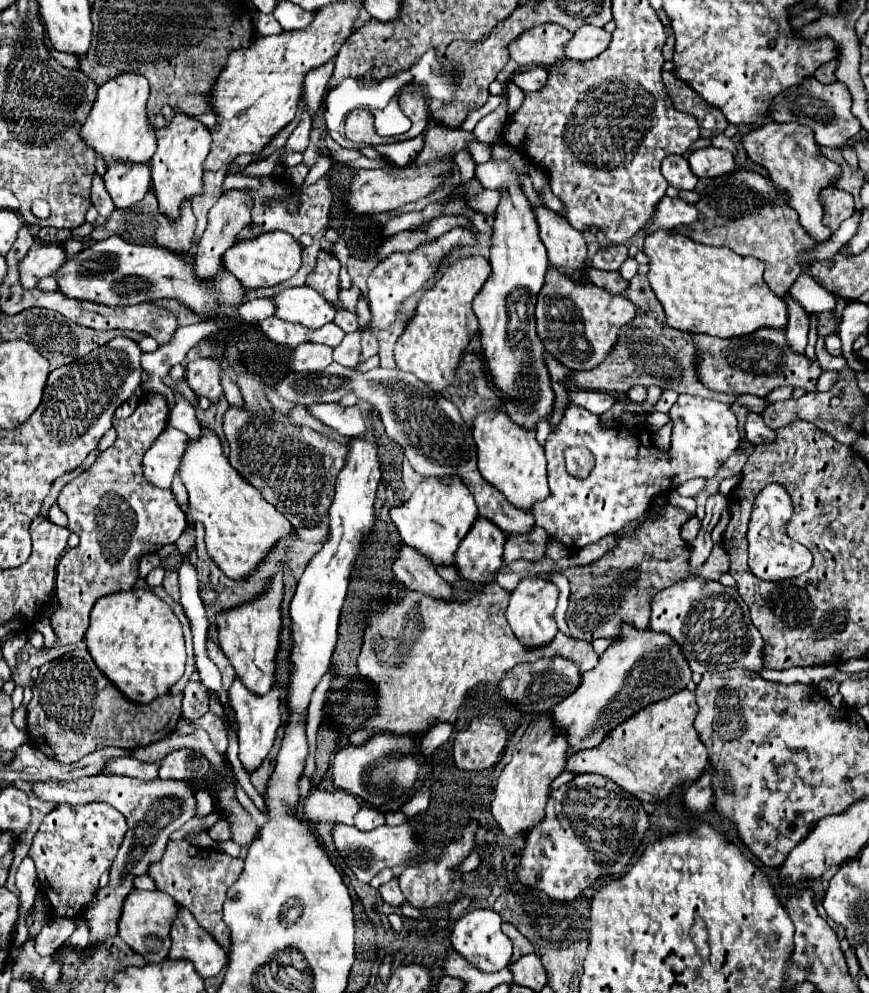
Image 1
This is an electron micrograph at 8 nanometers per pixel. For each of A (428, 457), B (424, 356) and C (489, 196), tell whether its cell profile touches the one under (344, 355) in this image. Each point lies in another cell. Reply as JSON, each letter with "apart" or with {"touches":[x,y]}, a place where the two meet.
{"A":{"touches":[343,364]},"B":"apart","C":"apart"}

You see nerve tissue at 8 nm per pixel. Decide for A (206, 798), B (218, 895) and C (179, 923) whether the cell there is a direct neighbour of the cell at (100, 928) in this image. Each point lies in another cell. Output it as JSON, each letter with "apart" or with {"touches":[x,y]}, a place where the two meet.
{"A":{"touches":[196,803]},"B":{"touches":[159,858]},"C":"apart"}

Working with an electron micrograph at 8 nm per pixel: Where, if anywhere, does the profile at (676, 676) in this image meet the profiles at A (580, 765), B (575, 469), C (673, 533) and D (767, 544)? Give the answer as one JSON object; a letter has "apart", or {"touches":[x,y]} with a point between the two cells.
{"A":{"touches":[623,721]},"B":"apart","C":{"touches":[630,624]},"D":"apart"}

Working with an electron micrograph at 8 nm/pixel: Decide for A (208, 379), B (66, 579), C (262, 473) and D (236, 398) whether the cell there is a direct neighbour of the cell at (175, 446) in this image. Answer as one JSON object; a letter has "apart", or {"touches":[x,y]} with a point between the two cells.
{"A":"apart","B":{"touches":[142,461]},"C":"apart","D":"apart"}

